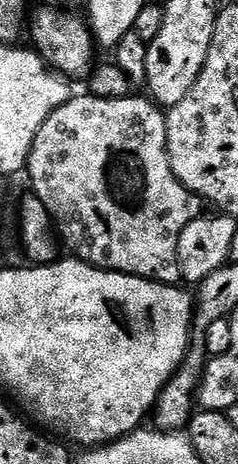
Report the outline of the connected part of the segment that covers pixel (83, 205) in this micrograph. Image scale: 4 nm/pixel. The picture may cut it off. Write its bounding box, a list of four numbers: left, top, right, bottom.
[25,95,205,285]

